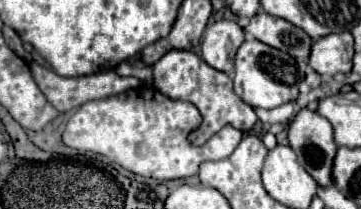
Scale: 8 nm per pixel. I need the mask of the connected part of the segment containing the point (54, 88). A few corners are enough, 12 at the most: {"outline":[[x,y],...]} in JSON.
{"outline":[[31,62],[45,98],[69,112],[89,100],[139,88],[136,77],[105,70],[65,78]]}

